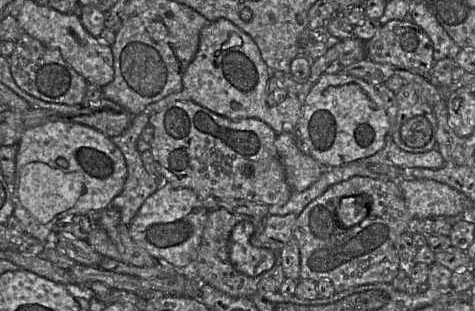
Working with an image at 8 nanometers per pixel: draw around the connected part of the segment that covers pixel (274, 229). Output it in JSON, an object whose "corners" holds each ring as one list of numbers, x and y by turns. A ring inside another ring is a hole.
{"corners":[[268,215,261,224,261,229,256,230,251,238,252,245,269,249,276,256,275,266,281,266,281,249,293,238,293,228,297,216]]}

